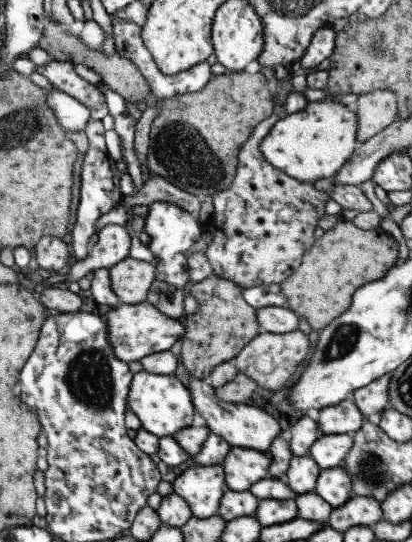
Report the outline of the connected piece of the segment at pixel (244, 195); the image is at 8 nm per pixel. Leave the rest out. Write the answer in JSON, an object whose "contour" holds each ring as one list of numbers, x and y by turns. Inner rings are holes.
{"contour":[[274,113,261,121,250,134,248,141,241,145,238,152,238,169,230,189,214,195,214,213,208,223,201,224,204,233,212,235,212,243,206,249,206,258,213,269,213,275,233,281,240,287,258,287,282,283,290,277,302,263,304,253,312,247,316,239,314,232,318,228,315,217,322,211,326,202,331,200,328,194,315,190,313,185,306,185,278,171,259,148,260,140,272,129,280,117]]}

